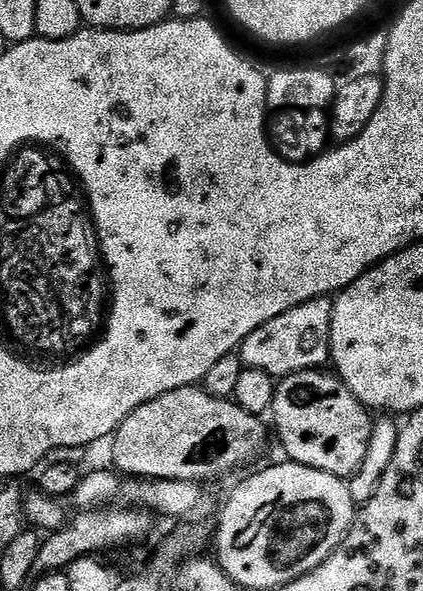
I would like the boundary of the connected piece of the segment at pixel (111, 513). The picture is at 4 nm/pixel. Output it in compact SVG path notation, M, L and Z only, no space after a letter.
M137 506L88 508L79 511L77 515L75 520L73 517L57 532L51 532L43 539L40 554L36 554L35 573L60 572L79 556L89 556L93 552L106 552L109 548L122 548L125 544L134 544L149 534L152 519L149 511Z

